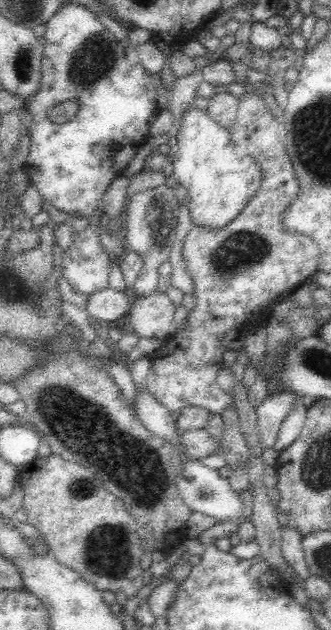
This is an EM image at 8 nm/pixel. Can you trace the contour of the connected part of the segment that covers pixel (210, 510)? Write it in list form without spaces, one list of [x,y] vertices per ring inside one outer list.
[[[188,455],[187,457],[189,457],[189,459],[185,460],[184,469],[182,469],[183,473],[177,479],[179,495],[182,497],[182,500],[184,500],[184,503],[194,512],[202,512],[204,515],[216,518],[216,520],[220,522],[225,522],[228,520],[236,520],[236,522],[240,523],[244,522],[244,518],[241,515],[243,512],[241,507],[242,500],[240,499],[240,495],[236,494],[231,489],[231,486],[229,485],[227,479],[221,477],[217,470],[200,464],[200,461],[198,460],[190,459],[190,456]]]

